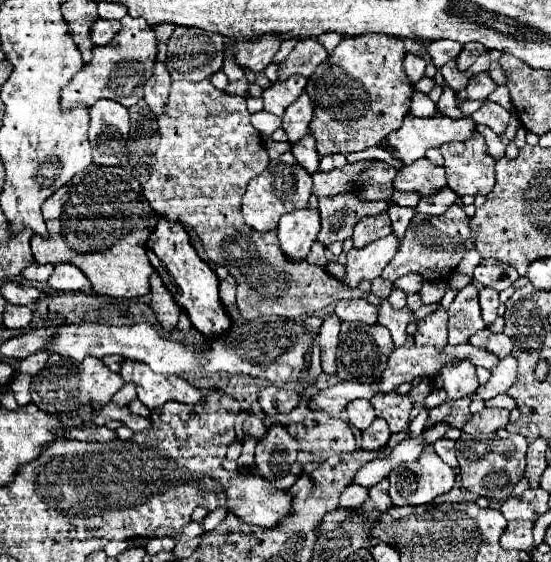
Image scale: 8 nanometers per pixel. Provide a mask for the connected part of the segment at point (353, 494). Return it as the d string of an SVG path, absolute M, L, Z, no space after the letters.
M350 484L340 496L340 506L344 506L344 508L360 508L366 500L368 500L368 488Z

